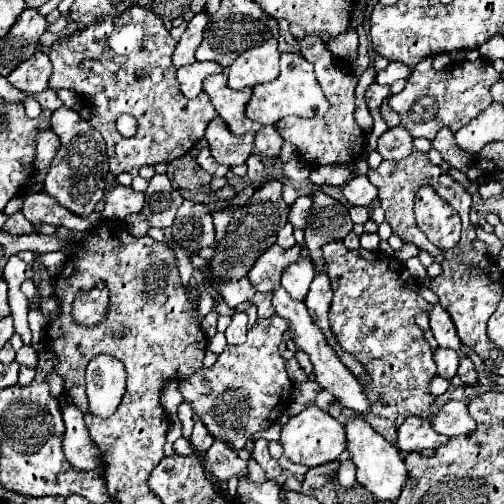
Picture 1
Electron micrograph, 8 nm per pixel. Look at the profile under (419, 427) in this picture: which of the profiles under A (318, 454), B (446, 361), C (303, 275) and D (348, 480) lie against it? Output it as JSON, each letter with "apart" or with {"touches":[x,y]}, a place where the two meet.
{"A":"apart","B":"apart","C":"apart","D":"apart"}

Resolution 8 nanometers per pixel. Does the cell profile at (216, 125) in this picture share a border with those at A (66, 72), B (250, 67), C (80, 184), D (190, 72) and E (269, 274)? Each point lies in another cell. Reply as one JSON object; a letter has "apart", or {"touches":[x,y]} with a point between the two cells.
{"A":{"touches":[207,124]},"B":"apart","C":"apart","D":"apart","E":"apart"}

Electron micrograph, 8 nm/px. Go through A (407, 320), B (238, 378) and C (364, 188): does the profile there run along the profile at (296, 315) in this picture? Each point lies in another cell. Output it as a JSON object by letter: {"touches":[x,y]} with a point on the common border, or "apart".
{"A":{"touches":[349,408]},"B":{"touches":[283,318]},"C":"apart"}

